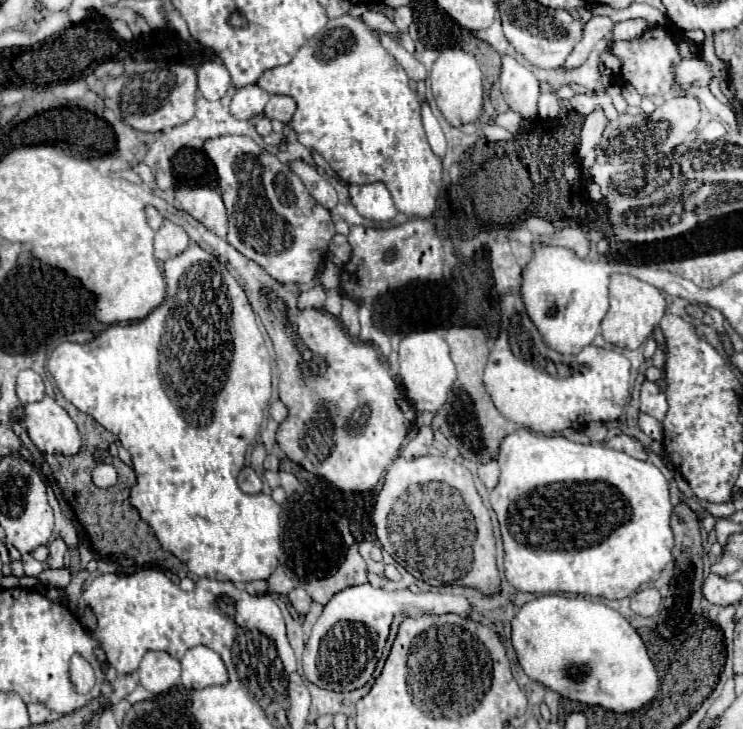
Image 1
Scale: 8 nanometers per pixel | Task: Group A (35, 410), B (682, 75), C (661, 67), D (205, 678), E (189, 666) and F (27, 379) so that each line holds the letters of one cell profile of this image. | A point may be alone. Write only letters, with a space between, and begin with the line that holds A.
A
B
C
D E
F

